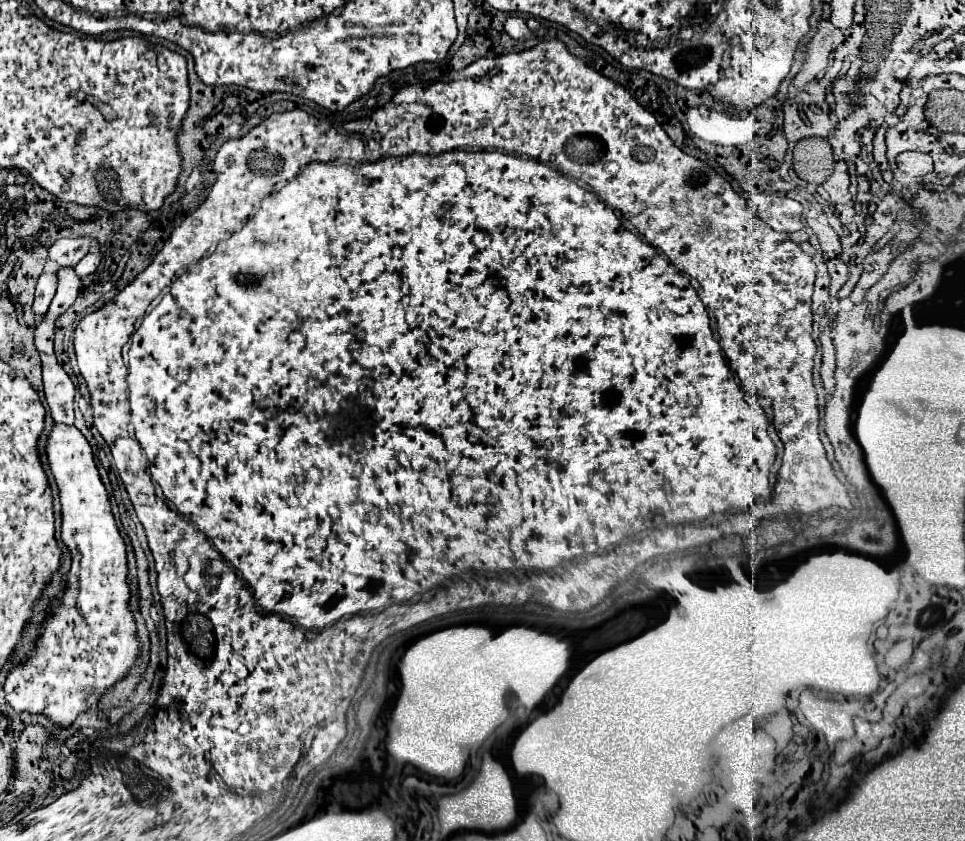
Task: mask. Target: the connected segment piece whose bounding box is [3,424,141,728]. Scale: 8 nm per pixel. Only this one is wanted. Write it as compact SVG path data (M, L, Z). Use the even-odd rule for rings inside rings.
M55 424L47 436L47 462L53 472L55 484L59 488L61 516L63 528L61 538L71 552L73 564L69 572L69 586L63 594L61 604L51 606L51 616L47 618L47 626L41 632L37 642L37 650L29 662L17 666L9 672L5 680L5 700L15 712L43 714L53 724L61 728L69 728L79 714L89 710L91 702L99 702L101 694L123 680L131 668L141 662L141 642L137 638L135 618L129 610L129 568L127 568L127 552L125 542L117 530L115 518L111 514L111 504L107 490L101 482L93 450L87 438L75 428L67 424Z

